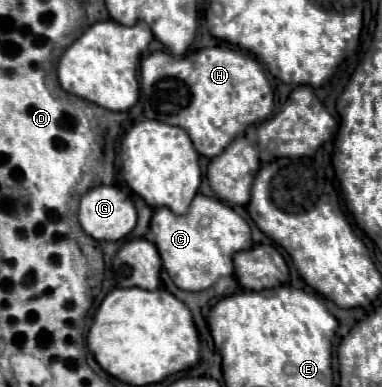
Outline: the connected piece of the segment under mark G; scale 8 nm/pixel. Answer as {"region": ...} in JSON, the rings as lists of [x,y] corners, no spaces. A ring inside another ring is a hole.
{"region":[[[100,185],[80,199],[78,221],[96,241],[120,241],[136,227],[136,209],[122,189]]]}

